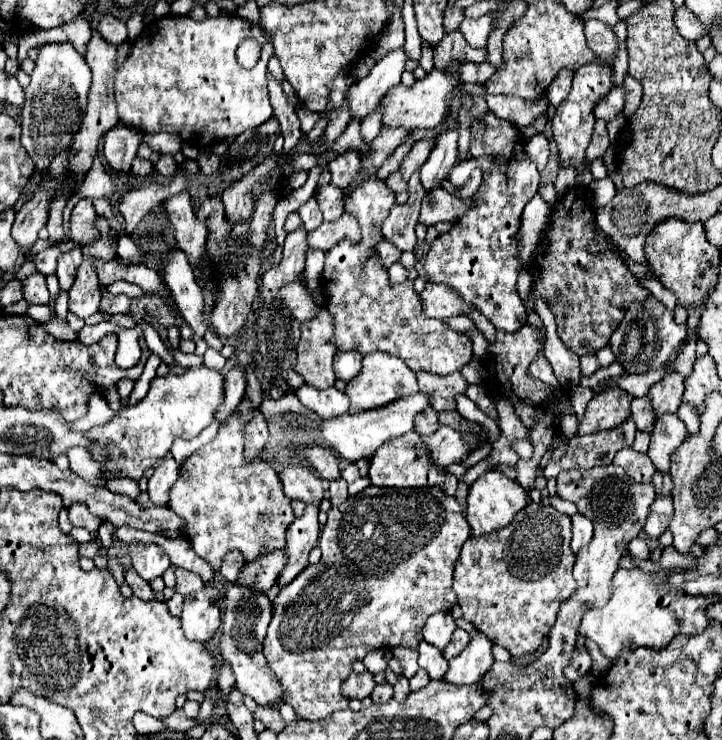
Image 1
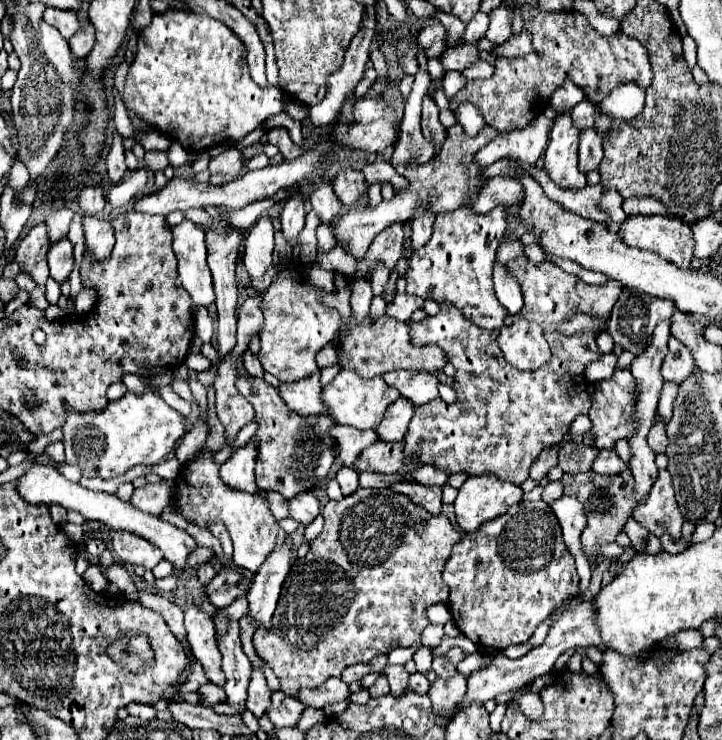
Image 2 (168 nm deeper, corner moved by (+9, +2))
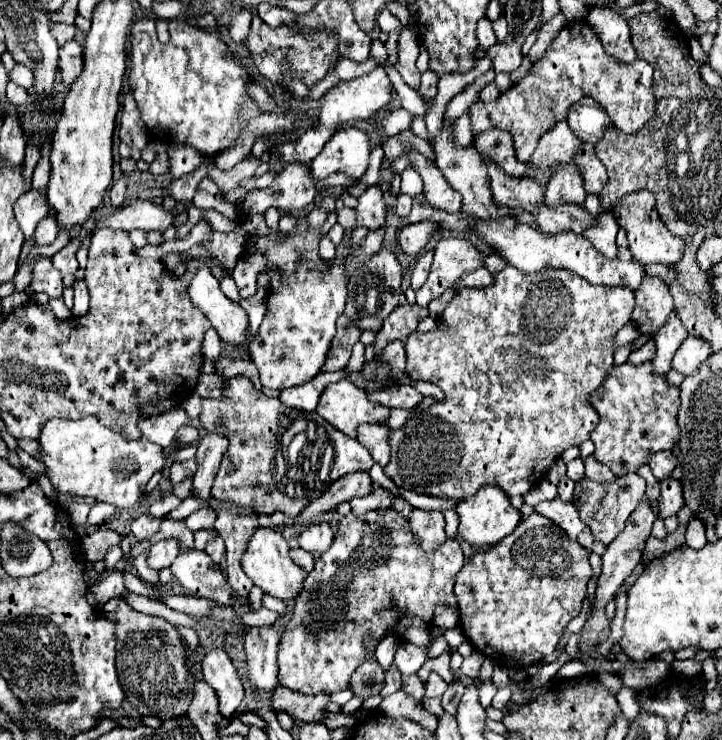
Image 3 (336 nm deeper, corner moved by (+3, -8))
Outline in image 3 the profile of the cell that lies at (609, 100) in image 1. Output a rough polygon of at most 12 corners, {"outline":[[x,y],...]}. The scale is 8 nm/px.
{"outline":[[560,122],[530,158],[546,170],[568,164],[582,140]]}

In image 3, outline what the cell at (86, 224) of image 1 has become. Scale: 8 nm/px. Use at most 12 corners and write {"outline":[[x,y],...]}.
{"outline":[[52,216],[38,222],[32,240],[52,244],[58,236],[58,224]]}

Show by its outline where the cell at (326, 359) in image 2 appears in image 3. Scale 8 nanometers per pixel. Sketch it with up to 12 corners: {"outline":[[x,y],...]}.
{"outline":[[346,316],[338,318],[324,370],[346,368],[360,330]]}

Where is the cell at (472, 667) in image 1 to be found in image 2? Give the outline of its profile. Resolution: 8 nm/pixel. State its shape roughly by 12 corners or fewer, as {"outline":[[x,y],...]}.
{"outline":[[466,676],[436,678],[430,684],[434,712],[452,714],[466,694]]}

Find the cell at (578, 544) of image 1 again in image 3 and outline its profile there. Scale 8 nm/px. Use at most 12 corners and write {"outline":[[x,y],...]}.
{"outline":[[560,498],[540,502],[536,512],[554,520],[576,540],[586,528],[572,504]]}

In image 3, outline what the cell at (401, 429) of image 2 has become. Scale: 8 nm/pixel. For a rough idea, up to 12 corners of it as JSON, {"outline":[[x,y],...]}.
{"outline":[[360,424],[356,440],[374,462],[390,460],[388,432],[380,424]]}

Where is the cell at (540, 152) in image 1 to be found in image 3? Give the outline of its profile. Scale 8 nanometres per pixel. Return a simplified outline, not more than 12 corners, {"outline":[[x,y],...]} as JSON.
{"outline":[[500,128],[474,136],[474,146],[508,176],[532,168],[516,160],[512,136]]}

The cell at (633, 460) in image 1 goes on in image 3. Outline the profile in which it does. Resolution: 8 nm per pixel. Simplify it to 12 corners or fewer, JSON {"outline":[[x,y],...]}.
{"outline":[[594,456],[584,462],[586,476],[596,482],[612,482],[612,470]]}

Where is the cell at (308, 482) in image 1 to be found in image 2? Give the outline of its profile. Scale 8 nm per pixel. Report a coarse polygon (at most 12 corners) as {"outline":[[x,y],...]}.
{"outline":[[308,490],[290,498],[290,516],[310,524],[320,512],[318,498]]}

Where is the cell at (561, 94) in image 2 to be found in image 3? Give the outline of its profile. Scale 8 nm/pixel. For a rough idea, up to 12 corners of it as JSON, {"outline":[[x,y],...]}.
{"outline":[[592,98],[570,108],[576,138],[596,146],[610,128],[608,114]]}

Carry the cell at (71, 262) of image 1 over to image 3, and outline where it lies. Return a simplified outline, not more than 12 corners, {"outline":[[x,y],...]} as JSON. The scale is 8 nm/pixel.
{"outline":[[84,232],[72,238],[52,264],[62,274],[78,270],[76,252],[84,240]]}

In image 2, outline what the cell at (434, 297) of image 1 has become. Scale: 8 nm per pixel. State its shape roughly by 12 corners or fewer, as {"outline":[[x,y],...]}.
{"outline":[[396,294],[386,314],[408,322],[424,306],[424,298]]}

